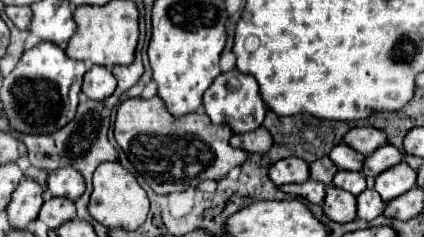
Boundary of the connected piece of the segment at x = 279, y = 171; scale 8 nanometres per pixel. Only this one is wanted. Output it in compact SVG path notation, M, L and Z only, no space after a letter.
M287 157L271 165L269 177L275 185L303 183L309 179L309 165L299 157Z

